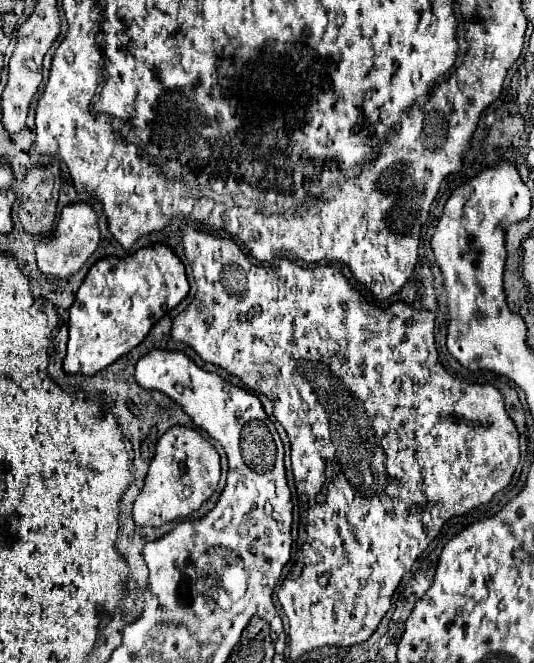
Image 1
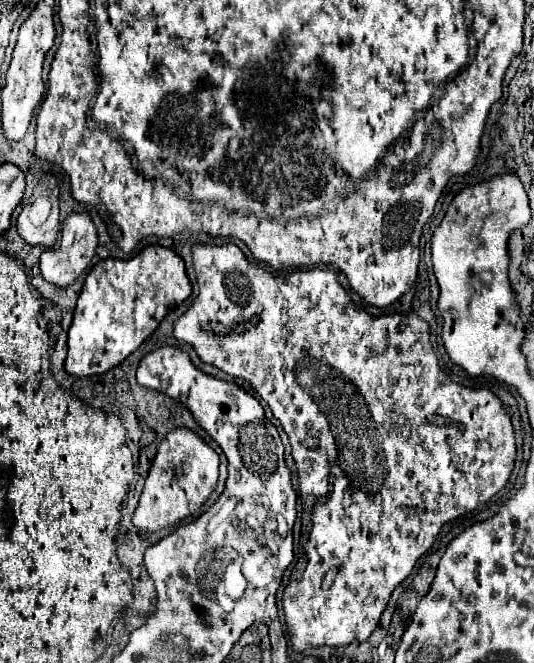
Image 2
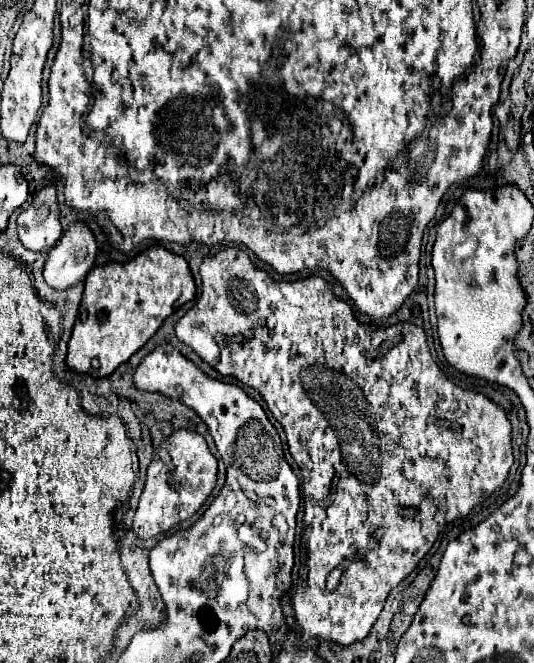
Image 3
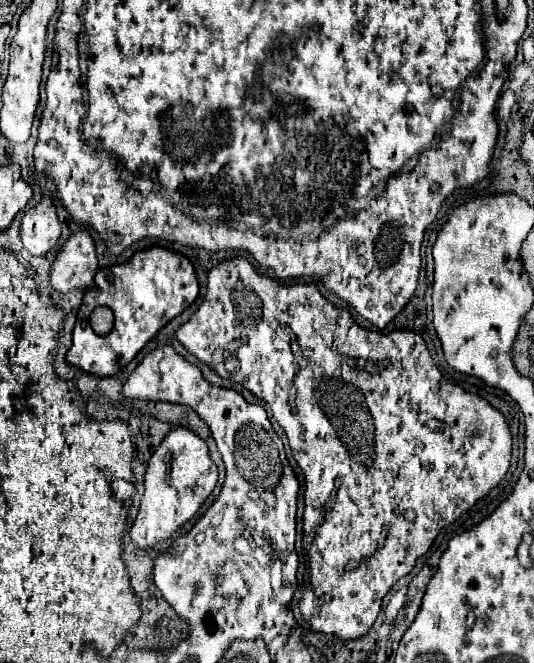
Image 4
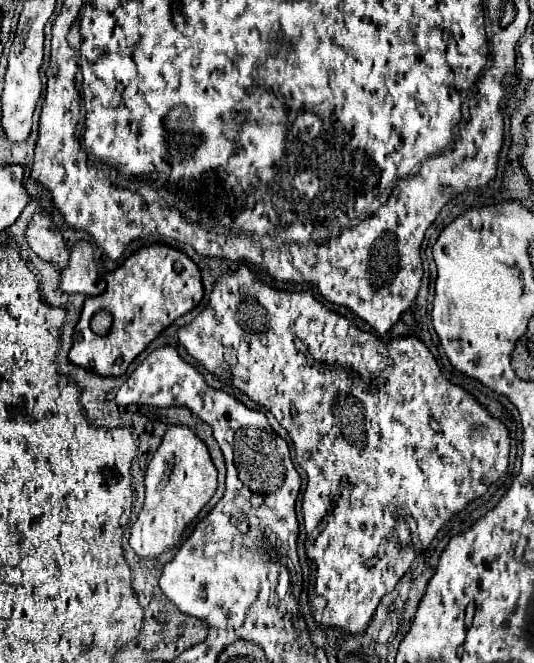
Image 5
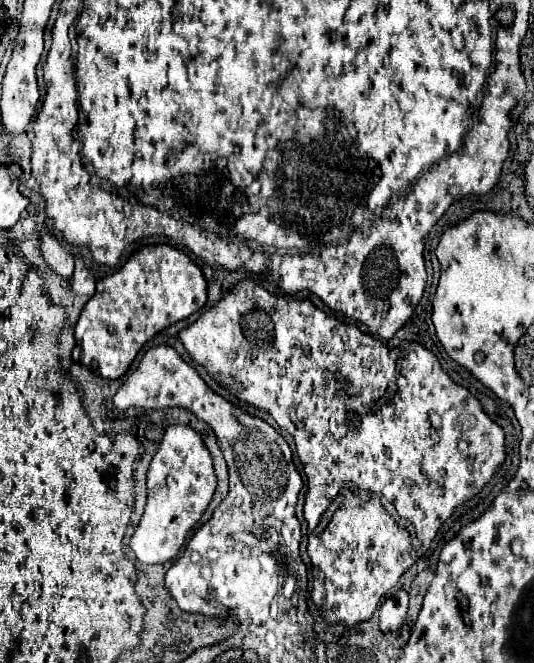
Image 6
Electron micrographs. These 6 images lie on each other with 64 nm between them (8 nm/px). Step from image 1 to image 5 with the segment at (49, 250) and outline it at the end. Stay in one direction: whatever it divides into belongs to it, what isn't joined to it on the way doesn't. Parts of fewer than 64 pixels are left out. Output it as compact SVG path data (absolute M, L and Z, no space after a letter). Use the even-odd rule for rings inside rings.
M78 240L70 246L70 260L64 270L60 270L58 288L62 292L82 292L86 296L98 294L96 288L98 266L94 260L94 248L88 240Z

